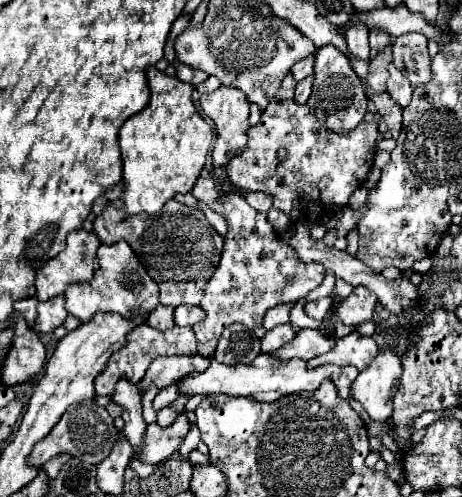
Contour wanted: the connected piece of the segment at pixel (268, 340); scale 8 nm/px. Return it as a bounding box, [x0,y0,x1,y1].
[262,323,294,353]

